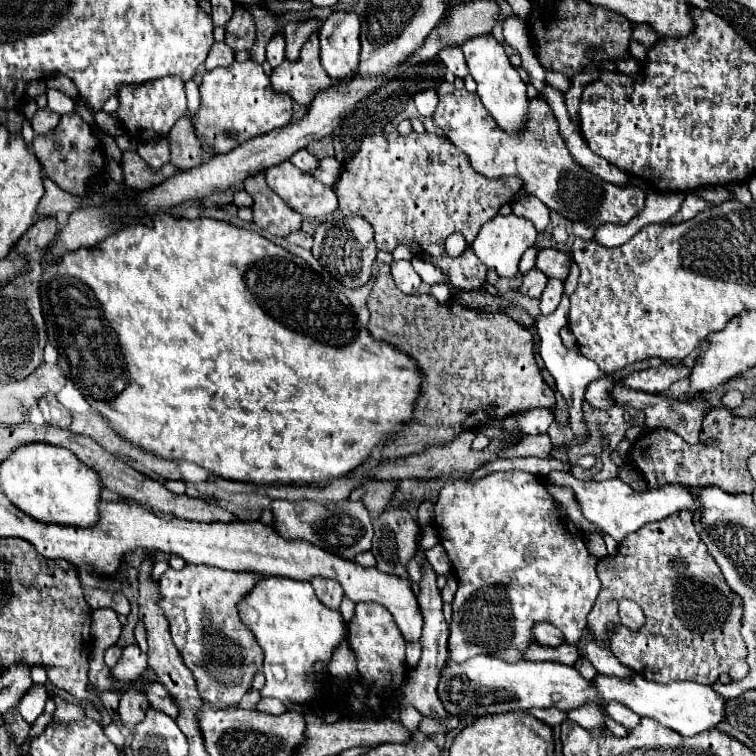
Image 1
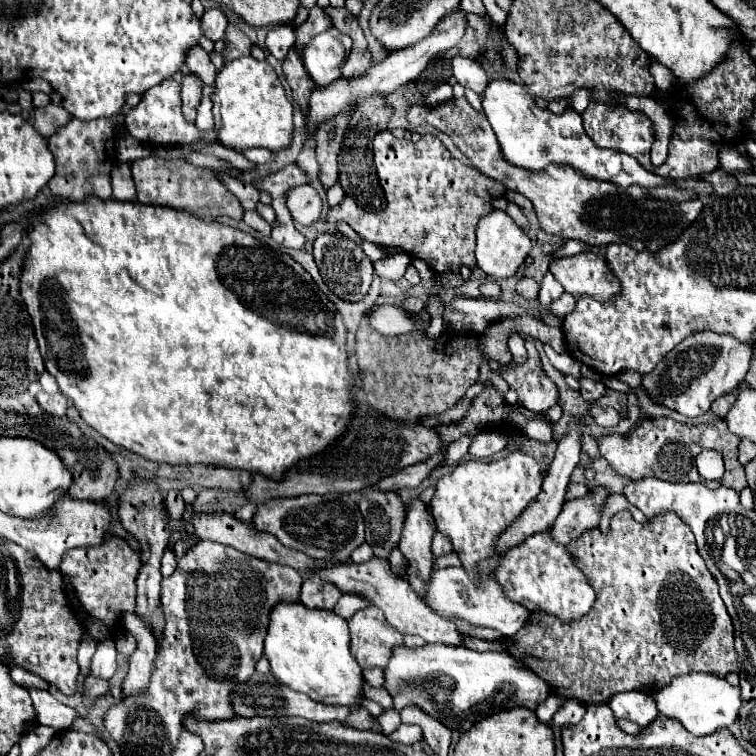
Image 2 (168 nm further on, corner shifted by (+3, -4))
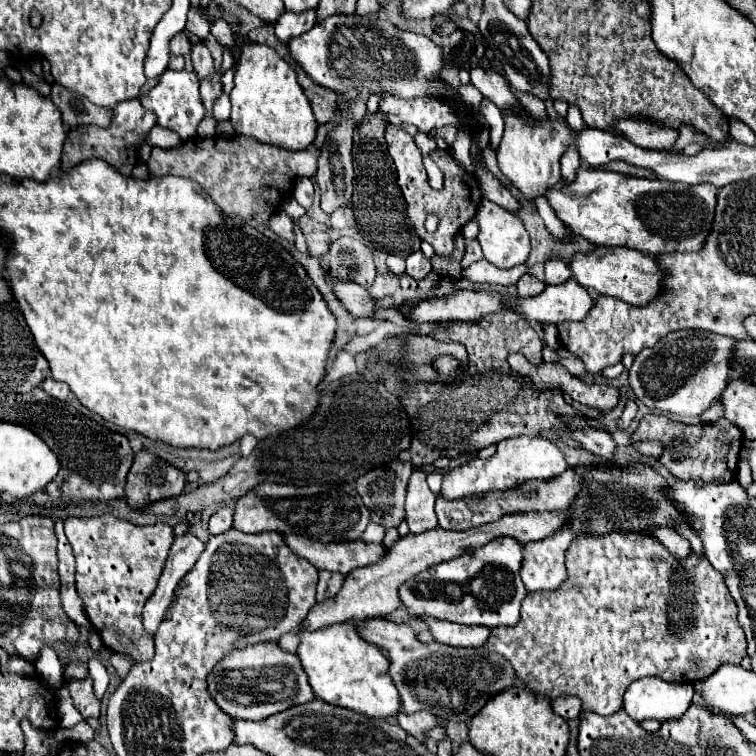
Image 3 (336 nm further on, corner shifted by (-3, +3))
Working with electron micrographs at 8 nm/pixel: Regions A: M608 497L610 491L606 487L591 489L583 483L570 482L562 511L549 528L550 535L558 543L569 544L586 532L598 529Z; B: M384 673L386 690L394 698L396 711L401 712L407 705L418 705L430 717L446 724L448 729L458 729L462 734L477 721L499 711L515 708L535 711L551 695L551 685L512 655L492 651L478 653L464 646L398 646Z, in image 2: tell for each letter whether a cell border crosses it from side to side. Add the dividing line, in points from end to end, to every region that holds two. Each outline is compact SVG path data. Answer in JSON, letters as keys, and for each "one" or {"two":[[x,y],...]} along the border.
{"A":{"two":[[590,488],[586,494],[566,500]]},"B":"one"}

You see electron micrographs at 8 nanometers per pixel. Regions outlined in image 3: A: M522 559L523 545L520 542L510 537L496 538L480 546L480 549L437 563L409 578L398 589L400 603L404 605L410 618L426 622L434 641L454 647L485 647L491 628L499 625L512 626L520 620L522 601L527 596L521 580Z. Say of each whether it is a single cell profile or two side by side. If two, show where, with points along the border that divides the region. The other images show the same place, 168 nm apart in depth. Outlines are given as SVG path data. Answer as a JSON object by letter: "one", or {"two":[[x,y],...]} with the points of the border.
{"A":{"two":[[422,619],[425,616],[434,617],[460,624],[484,625],[490,629]]}}

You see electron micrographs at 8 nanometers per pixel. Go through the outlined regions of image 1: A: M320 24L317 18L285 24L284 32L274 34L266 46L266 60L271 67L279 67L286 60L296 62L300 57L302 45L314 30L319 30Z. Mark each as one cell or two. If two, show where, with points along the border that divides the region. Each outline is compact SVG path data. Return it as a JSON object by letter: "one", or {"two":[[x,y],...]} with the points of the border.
{"A":{"two":[[282,32],[281,34],[285,42],[286,59]]}}

